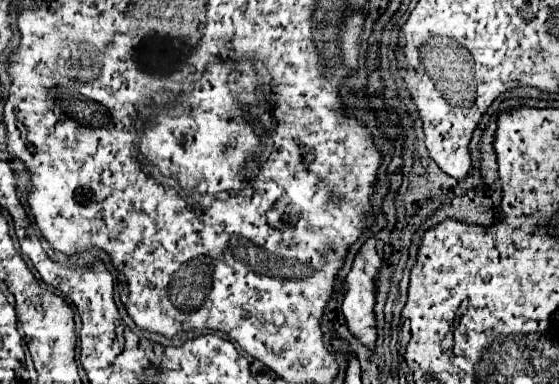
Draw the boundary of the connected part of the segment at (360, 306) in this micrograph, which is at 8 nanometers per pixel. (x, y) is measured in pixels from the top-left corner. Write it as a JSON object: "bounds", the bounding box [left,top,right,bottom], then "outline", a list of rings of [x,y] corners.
{"bounds":[343,228,389,348],"outline":[[[383,228],[377,232],[375,238],[365,240],[365,244],[359,248],[351,272],[347,274],[343,288],[345,288],[345,300],[343,300],[343,314],[347,318],[347,324],[351,328],[351,332],[367,346],[373,348],[375,340],[377,340],[377,332],[375,332],[375,316],[373,316],[373,304],[375,304],[375,294],[373,294],[373,278],[383,262],[383,248],[385,242],[389,238],[389,228]]]}

